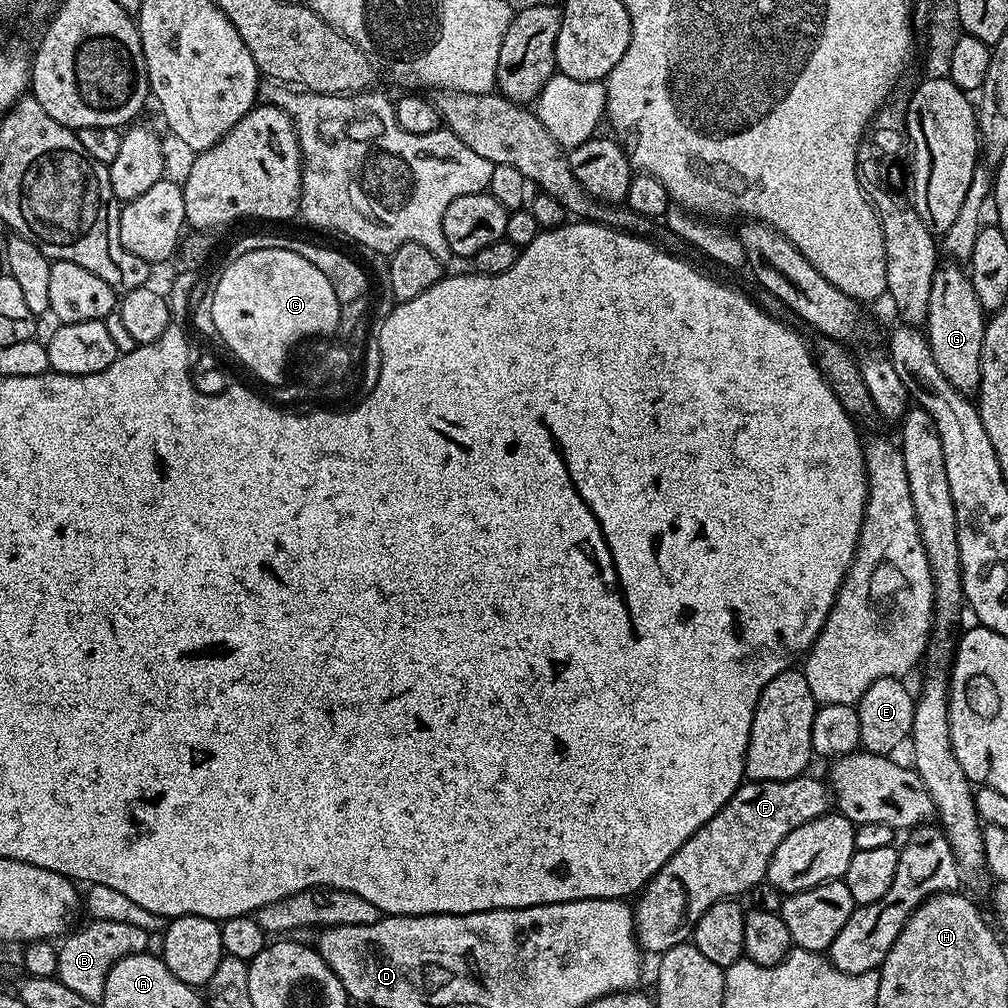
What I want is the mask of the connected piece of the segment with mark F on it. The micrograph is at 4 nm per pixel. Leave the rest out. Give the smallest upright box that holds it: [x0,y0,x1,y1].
[634,774,834,954]

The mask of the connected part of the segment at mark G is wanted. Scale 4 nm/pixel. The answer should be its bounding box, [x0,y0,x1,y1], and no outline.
[926,263,986,397]

